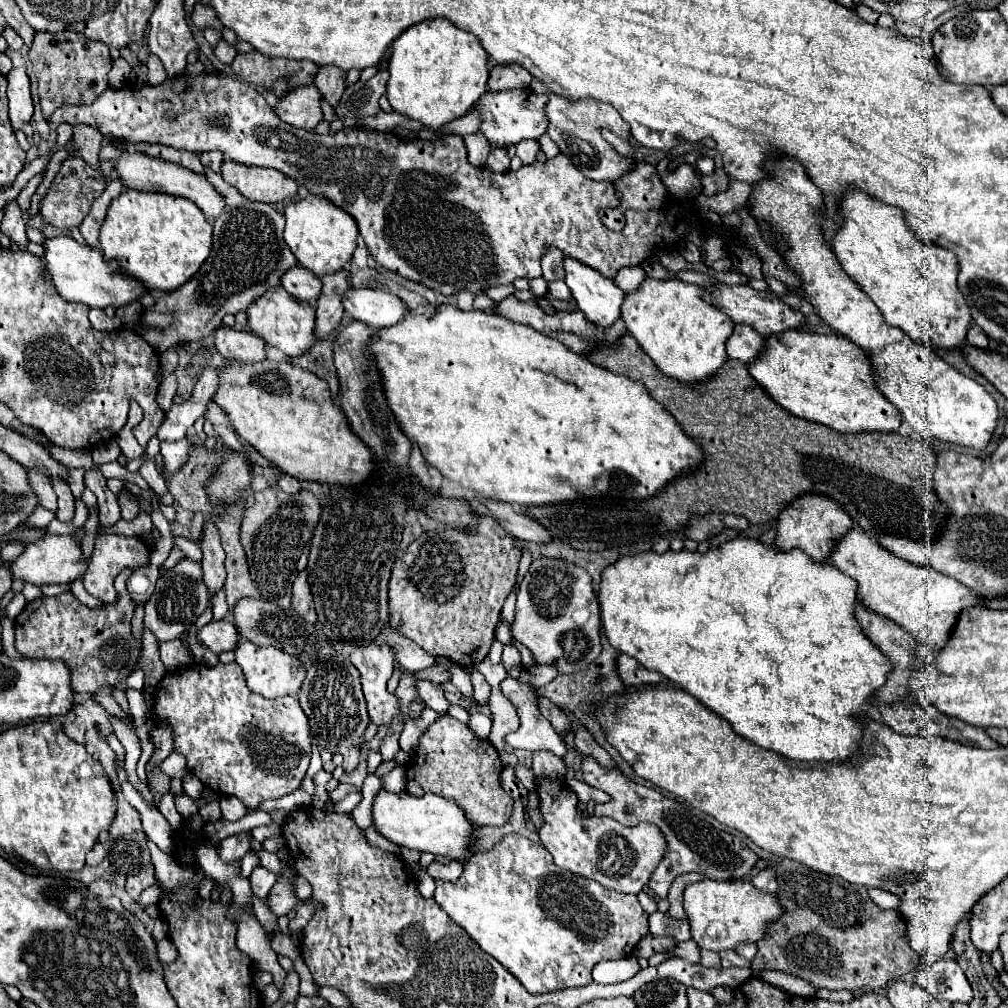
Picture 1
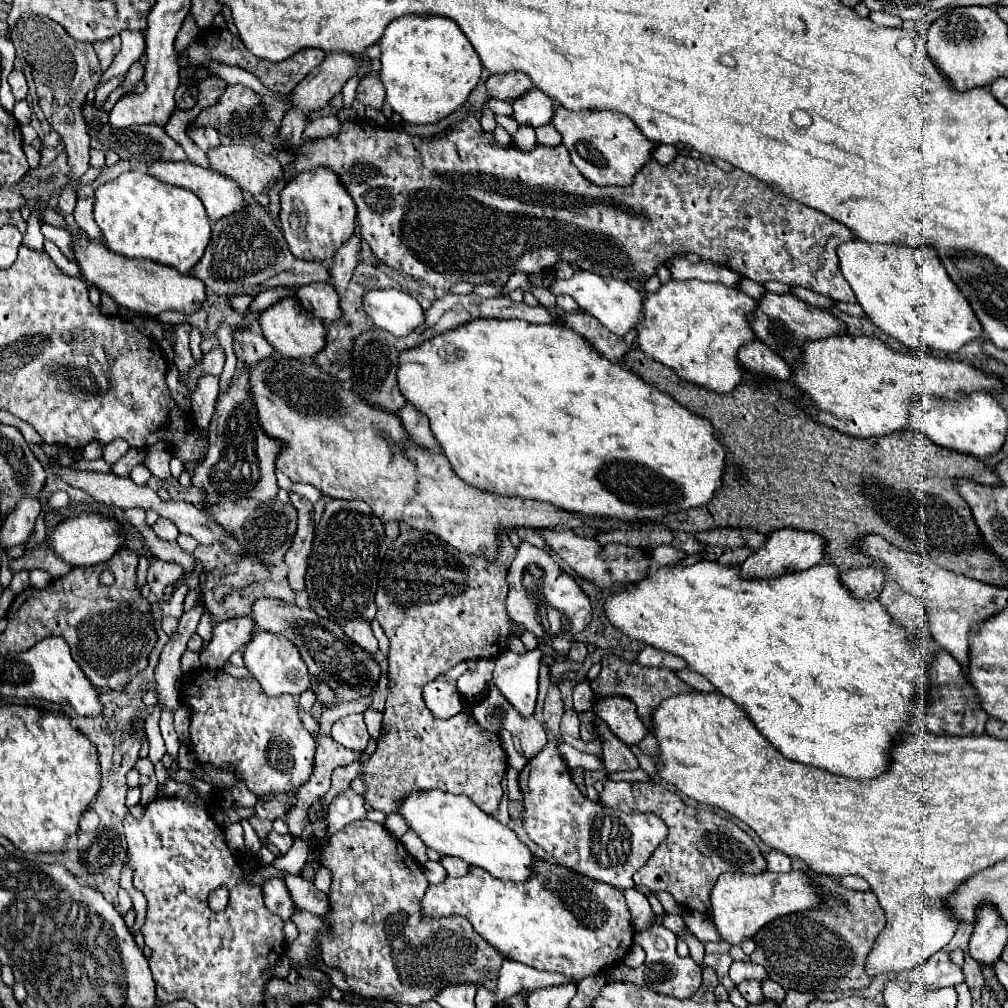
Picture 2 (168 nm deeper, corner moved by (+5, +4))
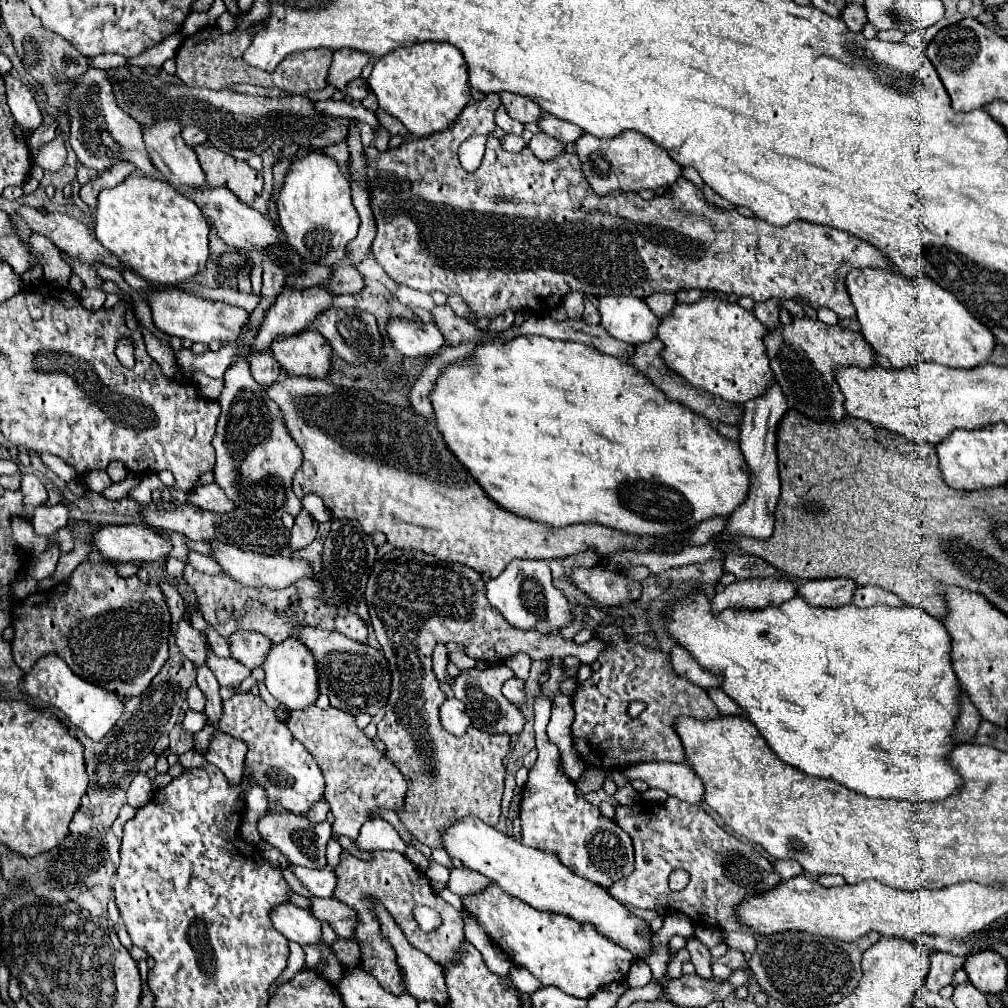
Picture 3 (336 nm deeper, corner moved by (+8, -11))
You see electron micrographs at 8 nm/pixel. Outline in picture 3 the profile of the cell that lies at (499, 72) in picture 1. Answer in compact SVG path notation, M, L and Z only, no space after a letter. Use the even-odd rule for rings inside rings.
M501 92L499 96L501 96L501 102L505 104L509 116L519 120L521 124L537 122L543 116L543 110L533 100L527 100L525 96L519 96L513 92Z

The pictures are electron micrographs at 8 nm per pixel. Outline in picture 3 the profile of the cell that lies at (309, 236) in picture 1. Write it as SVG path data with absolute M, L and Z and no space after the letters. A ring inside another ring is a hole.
M309 150L303 158L293 160L277 196L277 212L285 242L311 264L339 264L345 258L345 246L357 236L359 228L349 178L323 150Z

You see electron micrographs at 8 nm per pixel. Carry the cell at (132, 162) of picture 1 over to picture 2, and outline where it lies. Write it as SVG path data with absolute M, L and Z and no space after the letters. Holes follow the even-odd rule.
M156 161L154 165L148 165L146 173L150 173L152 177L160 179L162 183L168 183L168 185L176 185L176 187L182 187L182 189L188 189L192 193L198 195L198 199L202 201L202 205L206 207L206 213L208 213L208 219L210 221L218 221L230 213L234 213L236 209L242 209L244 207L244 195L242 195L242 189L230 181L228 177L216 173L216 171L210 171L210 169L204 169L204 167L198 167L190 161L178 161L178 163L168 163L168 161Z

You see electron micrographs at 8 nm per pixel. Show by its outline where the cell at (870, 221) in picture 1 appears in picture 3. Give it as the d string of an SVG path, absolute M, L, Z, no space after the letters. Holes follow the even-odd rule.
M863 268L849 272L847 290L865 340L885 356L895 370L913 368L921 362L957 368L983 366L997 344L991 330L975 320L951 292L945 292L933 280L905 278L879 268Z

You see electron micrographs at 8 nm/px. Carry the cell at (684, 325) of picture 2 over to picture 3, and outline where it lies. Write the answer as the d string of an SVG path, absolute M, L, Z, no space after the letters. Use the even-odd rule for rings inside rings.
M701 298L695 304L677 304L673 312L661 320L657 338L665 344L665 364L679 376L731 404L745 404L767 392L773 384L773 372L763 344L765 334L767 328L755 314L743 310L739 304Z

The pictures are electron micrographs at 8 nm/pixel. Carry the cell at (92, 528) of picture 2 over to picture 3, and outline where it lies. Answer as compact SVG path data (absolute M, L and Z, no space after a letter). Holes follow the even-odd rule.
M123 524L103 526L93 534L91 542L109 562L155 562L165 560L173 550L169 538L147 526Z

